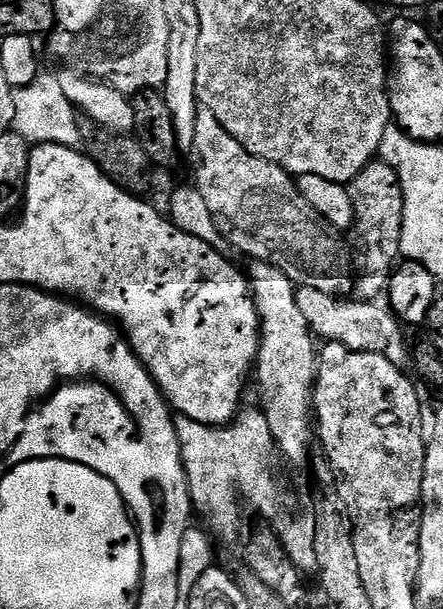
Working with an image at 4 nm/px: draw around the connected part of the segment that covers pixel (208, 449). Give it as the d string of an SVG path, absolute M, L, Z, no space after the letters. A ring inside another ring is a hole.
M239 408L238 414L227 425L205 425L196 423L196 419L188 419L181 415L175 416L174 426L176 435L180 439L182 448L182 462L186 465L186 478L190 481L190 500L193 508L210 524L209 532L222 541L234 541L242 533L242 512L246 505L254 513L263 517L265 524L273 529L281 539L286 554L296 563L303 574L310 575L317 570L316 563L316 519L309 508L302 509L302 505L286 490L284 482L278 478L274 470L276 446L272 439L272 431L268 427L268 419L264 419L261 408Z

